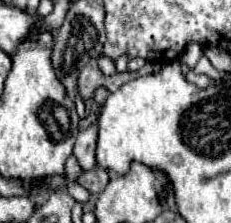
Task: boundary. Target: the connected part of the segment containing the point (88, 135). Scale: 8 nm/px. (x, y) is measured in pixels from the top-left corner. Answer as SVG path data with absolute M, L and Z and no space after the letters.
M97 123L81 131L75 141L73 155L79 159L79 165L83 167L83 171L89 171L95 167L95 143L97 143Z

